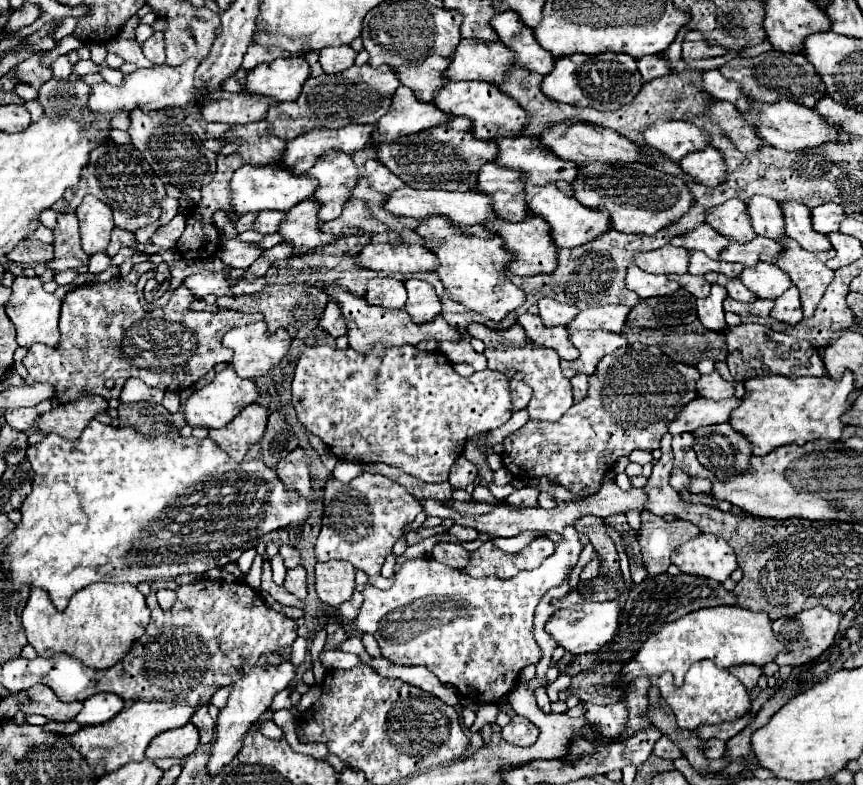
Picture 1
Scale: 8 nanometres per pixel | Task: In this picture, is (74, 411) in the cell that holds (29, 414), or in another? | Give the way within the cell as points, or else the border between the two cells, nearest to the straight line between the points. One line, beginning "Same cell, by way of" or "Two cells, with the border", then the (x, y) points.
Two cells, with the border (35, 424), (36, 419), (38, 419), (38, 417), (41, 417), (45, 412), (49, 412), (54, 403)

